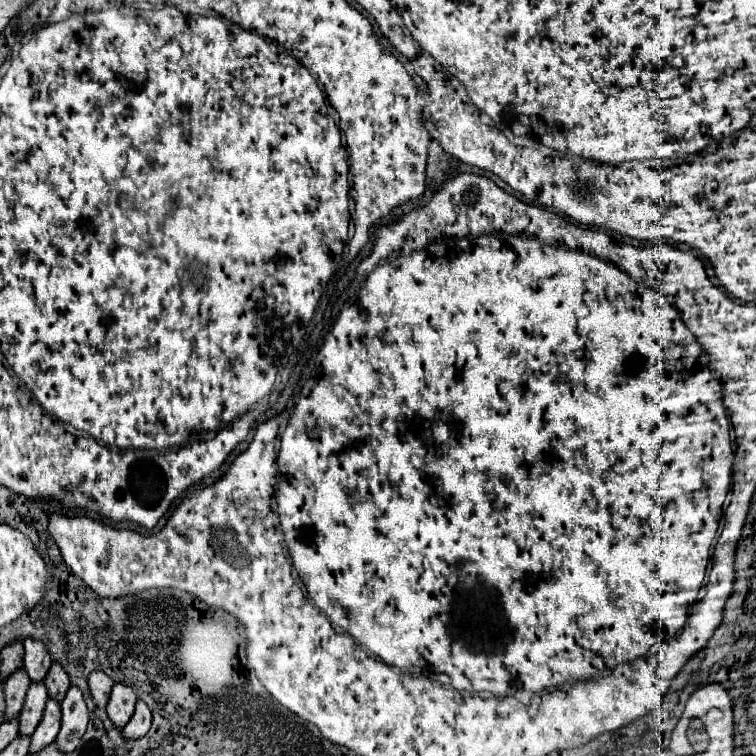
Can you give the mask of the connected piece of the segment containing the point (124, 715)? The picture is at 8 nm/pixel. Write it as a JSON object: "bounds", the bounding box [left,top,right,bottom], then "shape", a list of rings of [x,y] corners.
{"bounds":[107,684,137,728],"shape":[[[115,684],[113,686],[109,702],[107,702],[107,714],[115,726],[123,728],[129,722],[129,718],[133,716],[135,702],[137,702],[137,696],[127,684]]]}

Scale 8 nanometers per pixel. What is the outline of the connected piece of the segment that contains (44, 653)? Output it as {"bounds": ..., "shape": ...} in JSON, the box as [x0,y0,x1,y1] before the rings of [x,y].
{"bounds":[23,638,53,680],"shape":[[[25,638],[25,660],[23,660],[23,666],[29,674],[31,680],[43,680],[47,670],[51,668],[53,660],[49,656],[49,650],[45,648],[43,642],[39,640],[33,640],[33,638]]]}

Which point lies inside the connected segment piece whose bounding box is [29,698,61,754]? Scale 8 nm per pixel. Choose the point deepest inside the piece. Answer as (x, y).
(49, 727)

